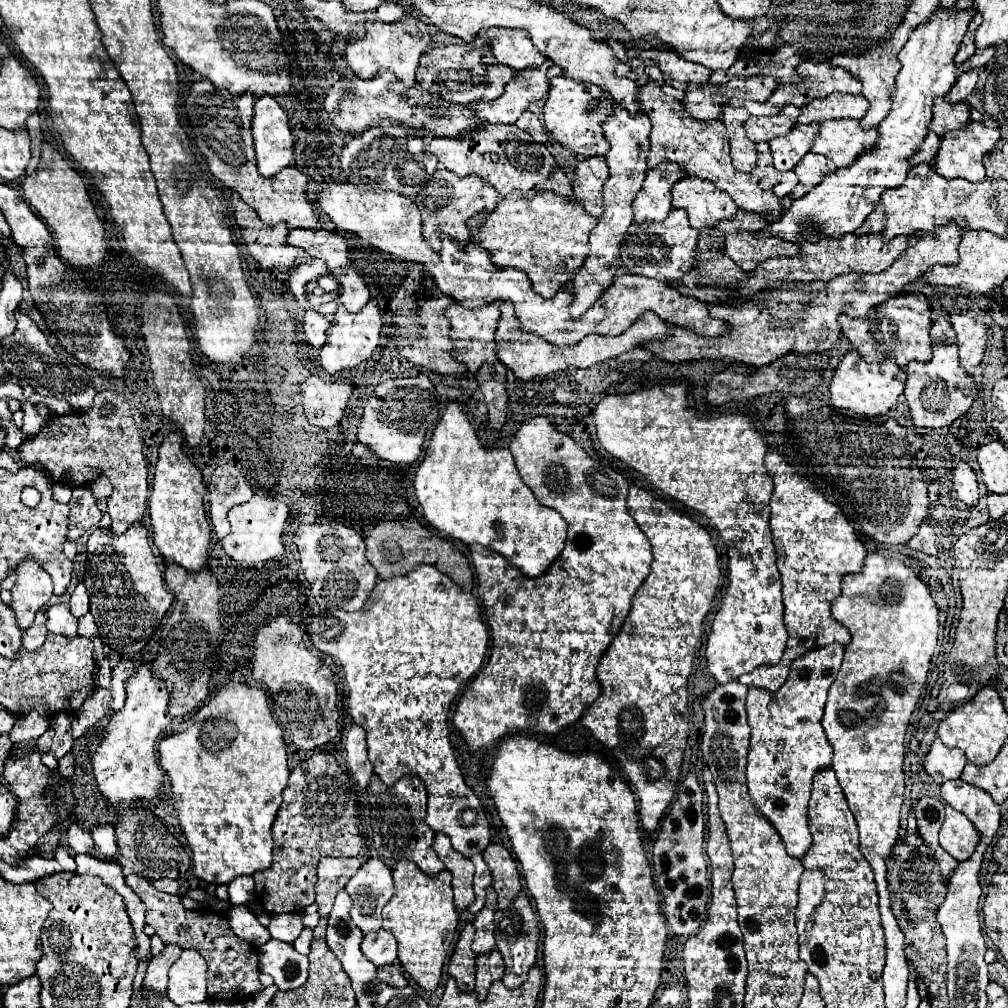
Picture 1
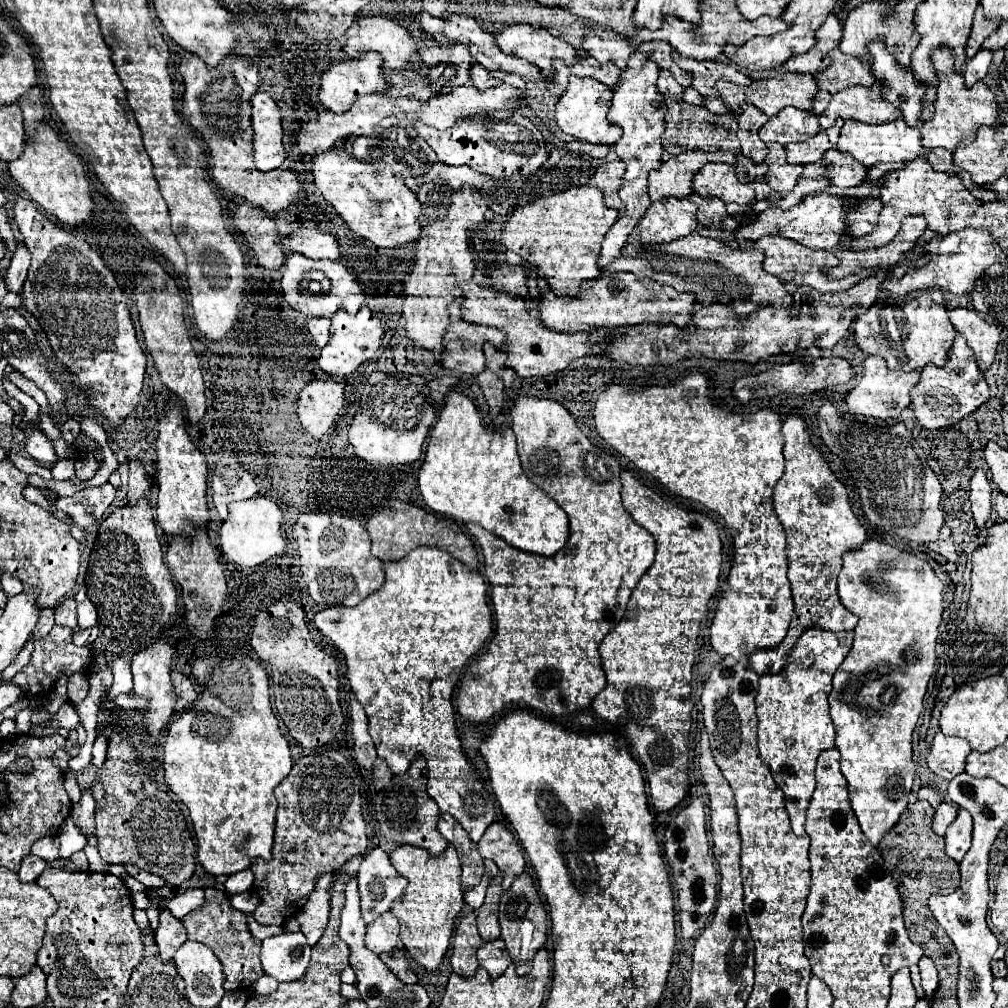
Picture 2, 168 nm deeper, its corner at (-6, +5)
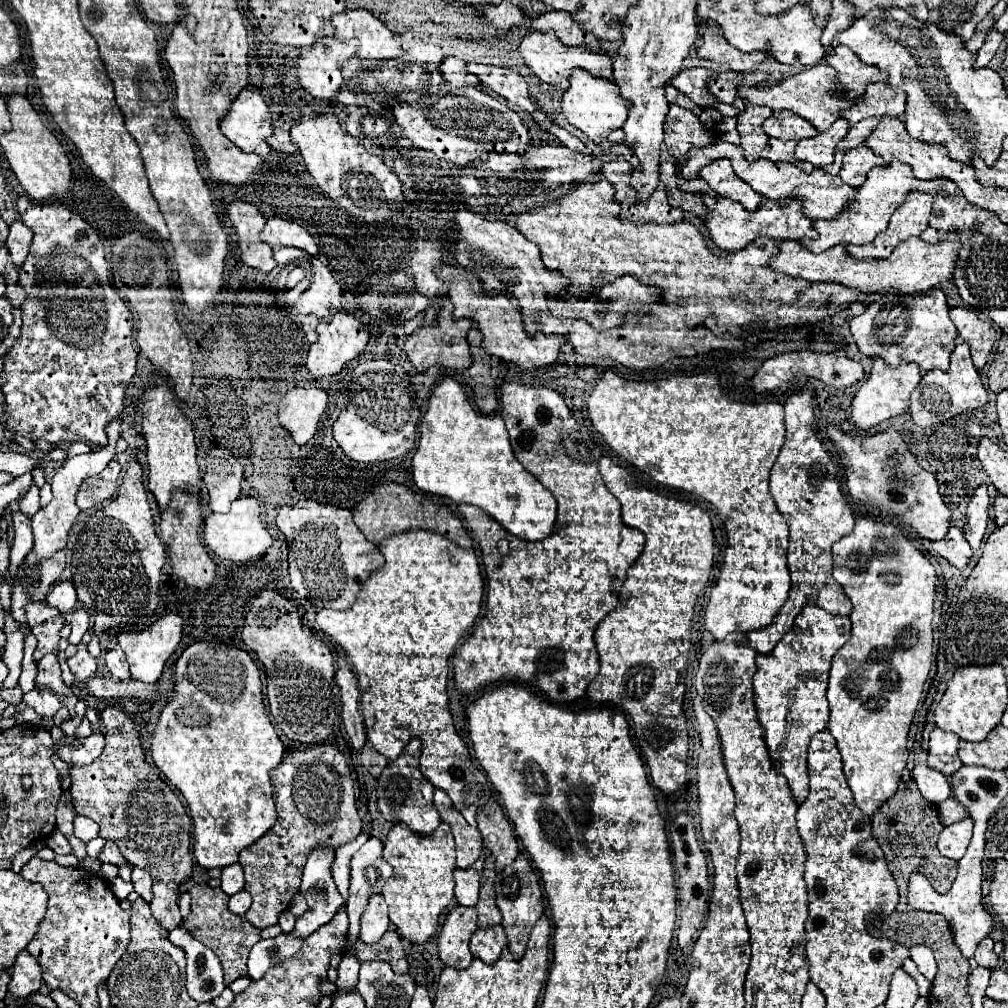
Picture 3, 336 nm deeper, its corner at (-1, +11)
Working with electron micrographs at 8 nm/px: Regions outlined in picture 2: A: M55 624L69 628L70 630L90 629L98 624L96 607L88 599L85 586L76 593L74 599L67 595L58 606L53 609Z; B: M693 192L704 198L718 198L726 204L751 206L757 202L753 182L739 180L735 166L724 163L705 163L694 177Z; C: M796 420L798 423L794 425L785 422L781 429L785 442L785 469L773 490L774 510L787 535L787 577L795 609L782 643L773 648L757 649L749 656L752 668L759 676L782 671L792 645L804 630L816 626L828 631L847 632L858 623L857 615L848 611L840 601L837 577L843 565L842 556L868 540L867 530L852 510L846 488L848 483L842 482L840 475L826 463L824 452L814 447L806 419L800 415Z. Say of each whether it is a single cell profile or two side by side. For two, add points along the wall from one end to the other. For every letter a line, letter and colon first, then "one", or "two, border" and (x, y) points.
A: two, border (74, 598), (76, 613), (78, 628)
B: one
C: one

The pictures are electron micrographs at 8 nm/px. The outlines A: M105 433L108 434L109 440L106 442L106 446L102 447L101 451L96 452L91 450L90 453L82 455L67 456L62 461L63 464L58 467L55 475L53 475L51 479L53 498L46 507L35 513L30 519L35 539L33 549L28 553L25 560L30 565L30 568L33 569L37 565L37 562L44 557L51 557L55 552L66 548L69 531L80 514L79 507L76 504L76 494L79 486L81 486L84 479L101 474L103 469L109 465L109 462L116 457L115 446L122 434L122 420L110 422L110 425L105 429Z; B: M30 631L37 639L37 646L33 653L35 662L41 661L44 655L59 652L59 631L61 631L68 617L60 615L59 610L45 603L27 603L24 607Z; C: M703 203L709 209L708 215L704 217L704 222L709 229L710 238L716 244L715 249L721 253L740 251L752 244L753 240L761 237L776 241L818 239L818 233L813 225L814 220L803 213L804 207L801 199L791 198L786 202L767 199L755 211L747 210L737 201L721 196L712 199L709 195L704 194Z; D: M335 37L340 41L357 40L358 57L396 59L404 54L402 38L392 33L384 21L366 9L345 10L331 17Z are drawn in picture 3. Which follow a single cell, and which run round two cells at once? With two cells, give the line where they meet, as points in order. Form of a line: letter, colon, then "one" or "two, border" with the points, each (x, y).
A: one
B: two, border (59, 614), (45, 620), (31, 628)
C: one
D: one

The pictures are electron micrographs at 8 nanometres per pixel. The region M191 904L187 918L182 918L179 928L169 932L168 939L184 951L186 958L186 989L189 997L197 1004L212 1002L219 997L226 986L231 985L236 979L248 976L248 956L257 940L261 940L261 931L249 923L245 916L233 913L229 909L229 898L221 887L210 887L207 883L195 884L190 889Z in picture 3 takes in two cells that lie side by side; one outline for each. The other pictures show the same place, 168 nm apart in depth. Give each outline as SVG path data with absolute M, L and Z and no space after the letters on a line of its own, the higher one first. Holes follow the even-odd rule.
M207 883L195 884L190 889L191 904L187 918L182 918L178 929L182 929L213 950L223 966L225 986L236 979L248 976L248 956L257 940L261 940L261 931L249 923L245 916L233 913L229 909L229 898L221 887L210 887Z
M182 929L169 932L169 941L184 951L186 989L197 1004L212 1002L224 989L223 966L213 950Z

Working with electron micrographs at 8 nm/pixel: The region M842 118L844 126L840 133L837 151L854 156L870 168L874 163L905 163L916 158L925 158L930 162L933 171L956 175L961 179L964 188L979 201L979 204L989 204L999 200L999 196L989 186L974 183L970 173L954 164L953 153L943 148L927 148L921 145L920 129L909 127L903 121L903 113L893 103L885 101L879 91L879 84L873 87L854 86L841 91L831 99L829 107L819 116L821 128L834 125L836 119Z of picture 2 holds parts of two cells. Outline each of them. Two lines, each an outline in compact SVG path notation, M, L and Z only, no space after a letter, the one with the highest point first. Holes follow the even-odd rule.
M879 84L873 87L854 86L841 91L831 99L829 107L819 116L821 128L834 125L836 119L878 125L903 118L903 113L893 103L885 101L879 91Z
M903 118L895 119L895 121L891 123L878 125L848 120L844 123L844 126L842 126L836 150L854 156L854 159L859 160L859 163L867 165L868 168L873 166L874 163L905 163L908 160L924 157L930 162L933 171L956 175L961 179L964 188L970 191L970 194L979 201L979 204L989 204L989 202L999 200L999 196L997 196L994 190L989 186L977 185L972 180L968 171L954 164L953 153L943 148L923 147L921 145L920 129L909 127L907 123L903 121Z

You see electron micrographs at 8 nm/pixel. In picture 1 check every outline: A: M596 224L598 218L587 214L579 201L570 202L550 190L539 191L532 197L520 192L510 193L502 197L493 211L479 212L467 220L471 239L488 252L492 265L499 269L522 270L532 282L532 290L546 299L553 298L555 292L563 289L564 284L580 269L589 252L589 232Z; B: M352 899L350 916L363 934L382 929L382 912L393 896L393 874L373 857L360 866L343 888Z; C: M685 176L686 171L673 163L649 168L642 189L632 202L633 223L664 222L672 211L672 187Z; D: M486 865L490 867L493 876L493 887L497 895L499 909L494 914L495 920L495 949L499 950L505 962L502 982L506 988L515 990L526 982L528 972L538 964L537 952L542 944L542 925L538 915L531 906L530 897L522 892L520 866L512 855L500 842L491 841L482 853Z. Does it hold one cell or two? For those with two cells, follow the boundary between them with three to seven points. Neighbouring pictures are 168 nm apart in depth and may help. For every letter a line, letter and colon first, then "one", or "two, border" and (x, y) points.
A: one
B: one
C: one
D: two, border (521, 891), (508, 907), (498, 909)

